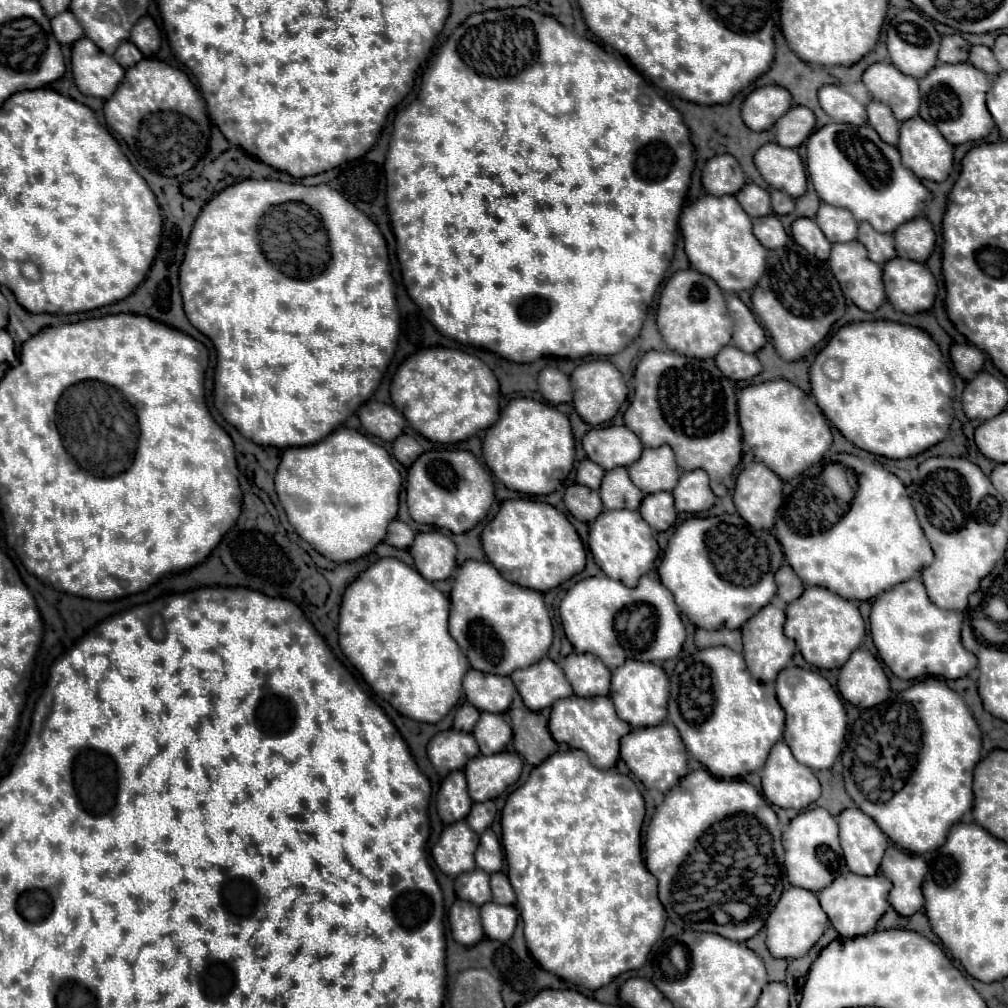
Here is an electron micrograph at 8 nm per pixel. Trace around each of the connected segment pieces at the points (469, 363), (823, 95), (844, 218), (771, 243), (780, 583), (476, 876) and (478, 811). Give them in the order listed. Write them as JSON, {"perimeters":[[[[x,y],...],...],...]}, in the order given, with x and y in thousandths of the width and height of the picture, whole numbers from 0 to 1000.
{"perimeters":[[[[426,344],[404,354],[388,378],[390,404],[426,438],[455,439],[495,415],[495,380],[489,368],[471,352],[455,346]]],[[[816,84],[813,88],[813,102],[826,120],[836,120],[842,124],[860,122],[858,106],[832,84]]],[[[814,201],[807,219],[824,241],[846,239],[850,235],[850,219],[846,217],[846,211],[842,207]]],[[[769,213],[747,217],[747,233],[761,247],[773,247],[781,239],[781,231]]],[[[777,559],[775,564],[769,568],[769,578],[773,582],[771,592],[775,592],[779,598],[791,594],[799,584],[799,580],[793,576],[793,572],[789,572],[789,566],[781,559]]],[[[469,862],[465,866],[457,866],[451,870],[451,886],[459,894],[467,894],[471,898],[479,898],[487,894],[485,882],[485,868],[477,862]]],[[[479,795],[479,797],[469,797],[467,807],[461,811],[463,818],[467,818],[467,822],[471,822],[471,826],[479,826],[491,813],[493,809],[493,801],[489,795]]]]}

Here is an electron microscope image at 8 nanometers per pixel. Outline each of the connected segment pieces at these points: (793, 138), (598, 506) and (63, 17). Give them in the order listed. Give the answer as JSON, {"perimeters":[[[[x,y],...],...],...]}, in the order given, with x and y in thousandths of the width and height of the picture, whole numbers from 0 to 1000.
{"perimeters":[[[[789,104],[769,122],[771,142],[777,146],[793,146],[809,128],[809,114],[805,108]]],[[[566,481],[561,487],[559,499],[570,515],[580,517],[580,519],[586,519],[598,507],[594,489],[590,485],[582,485],[580,481]]],[[[63,11],[55,17],[51,17],[51,29],[55,33],[55,39],[59,43],[74,43],[78,37],[82,37],[82,29],[78,25],[78,21],[74,19],[74,15],[70,11]]]]}

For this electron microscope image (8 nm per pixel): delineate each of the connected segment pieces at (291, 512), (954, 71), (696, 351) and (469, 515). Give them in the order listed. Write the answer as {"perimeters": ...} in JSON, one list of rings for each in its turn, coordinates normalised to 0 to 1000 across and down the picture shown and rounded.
{"perimeters":[[[[344,424],[334,426],[313,441],[283,445],[273,469],[273,487],[277,491],[277,497],[281,497],[285,515],[289,517],[293,527],[313,547],[320,549],[320,553],[336,559],[356,555],[380,537],[386,517],[394,511],[396,485],[398,471],[388,459],[388,451],[354,426]]],[[[951,63],[951,64],[930,64],[920,72],[920,76],[912,78],[912,90],[914,90],[914,108],[912,114],[928,124],[943,144],[959,142],[975,138],[983,132],[987,126],[983,112],[979,110],[977,96],[983,86],[981,74],[967,68],[963,63]]],[[[680,267],[668,271],[656,289],[652,324],[668,348],[689,356],[703,356],[725,338],[727,318],[721,311],[717,289],[709,283],[709,279],[705,279],[705,275],[697,275],[697,271],[689,267]]],[[[432,445],[416,451],[404,467],[404,503],[414,519],[432,521],[447,529],[461,529],[485,507],[491,491],[487,471],[461,445]]]]}

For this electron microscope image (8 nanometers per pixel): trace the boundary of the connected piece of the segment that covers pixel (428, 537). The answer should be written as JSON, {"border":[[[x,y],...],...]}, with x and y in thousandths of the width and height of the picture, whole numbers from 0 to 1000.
{"border":[[[424,527],[424,529],[414,529],[406,549],[412,555],[414,566],[424,576],[439,576],[447,570],[451,563],[453,543],[439,529]]]}

